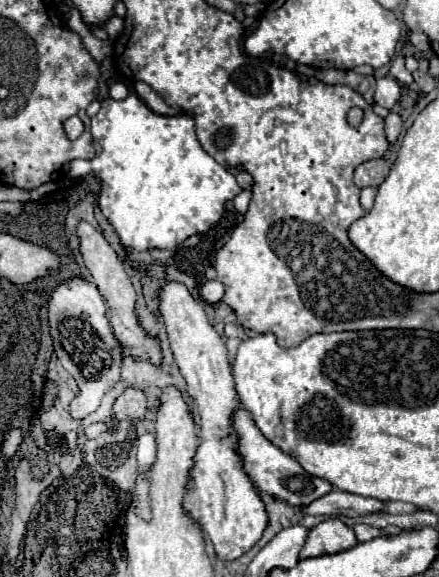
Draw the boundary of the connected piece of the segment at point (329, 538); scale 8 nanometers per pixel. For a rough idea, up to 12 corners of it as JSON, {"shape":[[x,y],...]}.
{"shape":[[341,519],[311,529],[301,559],[347,551],[359,541]]}

